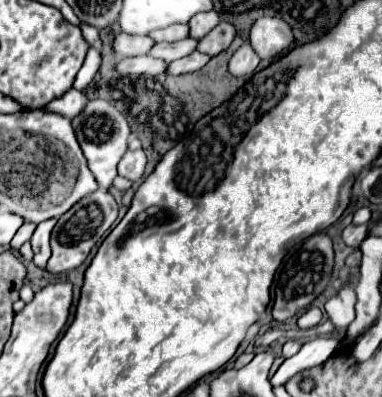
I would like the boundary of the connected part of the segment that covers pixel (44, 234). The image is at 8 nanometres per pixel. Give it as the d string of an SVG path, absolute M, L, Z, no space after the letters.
M48 219L48 221L42 221L34 235L32 235L32 249L34 249L34 263L38 267L44 269L48 257L50 257L50 233L56 225L56 219Z

